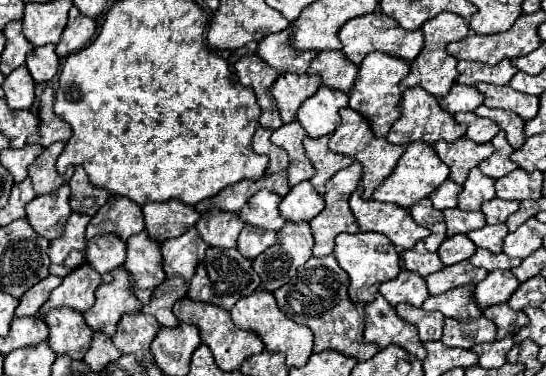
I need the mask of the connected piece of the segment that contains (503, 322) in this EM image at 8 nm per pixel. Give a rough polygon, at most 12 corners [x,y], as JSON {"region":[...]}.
{"region":[[493,304],[483,314],[497,324],[497,338],[527,324],[523,312]]}

